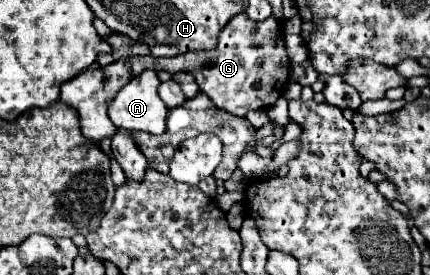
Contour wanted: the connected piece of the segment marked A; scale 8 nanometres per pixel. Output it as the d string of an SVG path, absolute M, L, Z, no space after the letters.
M143 70L137 78L131 78L113 98L109 106L109 118L117 128L127 130L145 130L149 134L161 134L165 132L165 118L167 118L167 106L157 94L161 80L157 78L155 70Z

